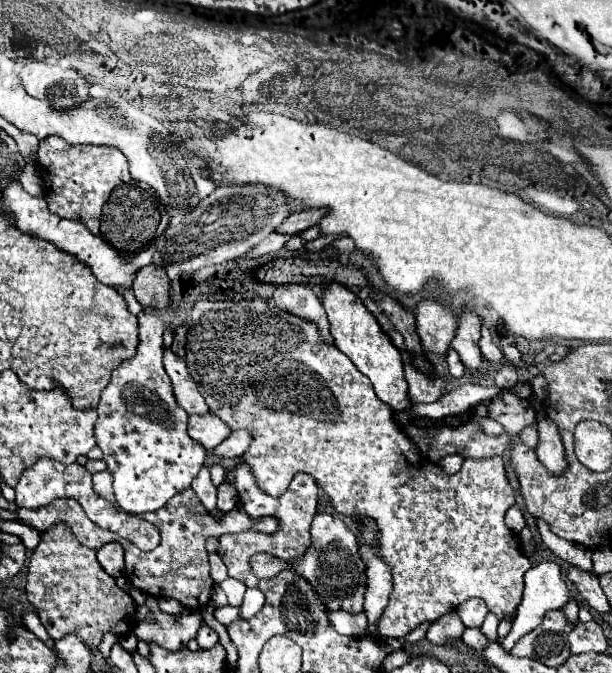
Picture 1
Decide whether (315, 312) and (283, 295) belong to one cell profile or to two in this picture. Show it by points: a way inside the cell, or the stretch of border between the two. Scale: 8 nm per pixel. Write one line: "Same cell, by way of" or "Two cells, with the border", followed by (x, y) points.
Same cell, by way of (299, 309)

